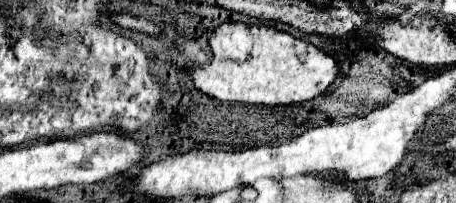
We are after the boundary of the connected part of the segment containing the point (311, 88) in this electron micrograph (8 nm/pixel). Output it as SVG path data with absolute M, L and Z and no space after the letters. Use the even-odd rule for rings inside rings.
M243 22L221 24L209 38L213 60L207 66L191 68L189 74L201 92L245 104L293 104L323 94L337 76L335 60L313 44L299 40L273 26L249 26Z

